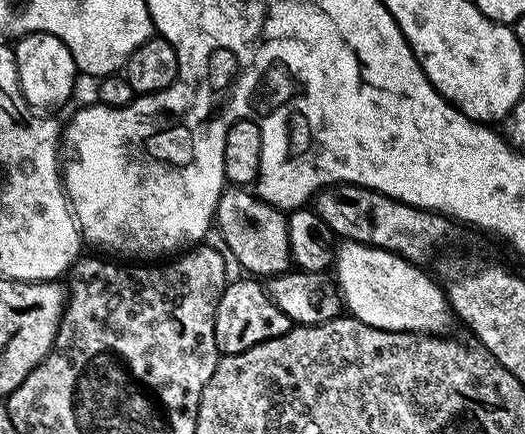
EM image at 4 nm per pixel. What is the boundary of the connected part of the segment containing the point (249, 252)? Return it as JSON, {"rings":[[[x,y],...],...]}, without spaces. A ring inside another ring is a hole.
{"rings":[[[239,187],[228,188],[219,196],[214,224],[217,226],[217,233],[219,229],[224,243],[227,244],[226,252],[233,261],[235,256],[235,261],[241,268],[251,272],[248,274],[266,279],[279,273],[286,273],[292,268],[284,210],[275,208],[268,201],[262,201],[254,192],[244,191]]]}

